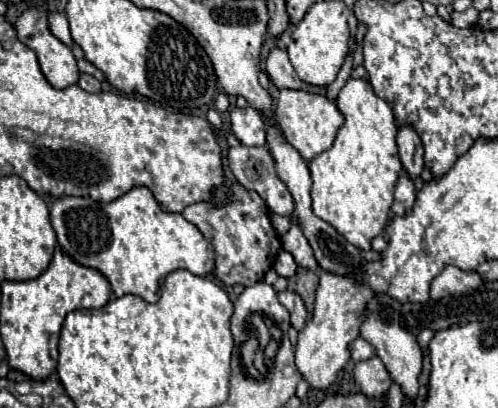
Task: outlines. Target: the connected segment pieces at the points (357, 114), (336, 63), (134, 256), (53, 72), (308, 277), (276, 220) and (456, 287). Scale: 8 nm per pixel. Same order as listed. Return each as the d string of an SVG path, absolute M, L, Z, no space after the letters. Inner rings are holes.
M350 77L336 97L336 107L344 115L344 125L340 127L334 145L308 163L312 175L312 209L320 219L330 223L348 243L368 251L370 241L376 235L384 233L386 223L390 219L390 207L394 203L394 187L396 187L398 173L402 169L398 147L396 147L398 125L392 107L374 93L368 79Z
M318 1L314 3L306 17L292 29L292 43L288 45L288 57L298 77L316 87L330 85L336 79L348 53L348 7L342 1Z
M134 187L112 203L98 203L88 197L58 197L50 205L50 221L62 251L76 263L100 271L112 285L114 297L138 295L146 303L156 303L168 273L186 269L194 275L208 275L214 269L214 249L198 227L188 223L180 213L166 213L146 187Z
M30 7L30 9L26 9L26 11L18 17L18 21L16 21L14 27L16 27L18 39L20 39L24 45L28 45L32 51L36 51L38 63L40 63L40 69L42 69L46 81L48 81L54 89L64 89L64 87L68 87L68 85L74 85L74 83L78 81L78 75L80 75L80 73L78 73L76 59L74 59L74 55L72 55L70 47L64 45L62 41L58 41L58 39L50 33L48 23L46 23L46 17L48 17L46 9Z
M298 269L298 273L288 279L288 289L302 297L302 301L308 309L308 319L310 319L310 311L314 309L314 295L318 289L318 275L312 271L306 271L306 269Z
M272 213L270 219L272 219L272 225L274 225L274 229L276 229L276 233L278 233L280 237L290 229L290 219L288 219L288 217L282 217L282 215Z
M448 265L438 277L434 277L430 285L430 297L442 299L446 295L460 295L480 287L482 281L476 271L460 271L458 267Z

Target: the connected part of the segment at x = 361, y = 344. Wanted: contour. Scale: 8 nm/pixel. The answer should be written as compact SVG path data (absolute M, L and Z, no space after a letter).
M358 337L358 339L354 339L352 345L350 345L350 353L352 353L352 361L358 363L358 361L366 361L366 359L374 357L376 351L374 351L374 347L372 347L366 339Z

